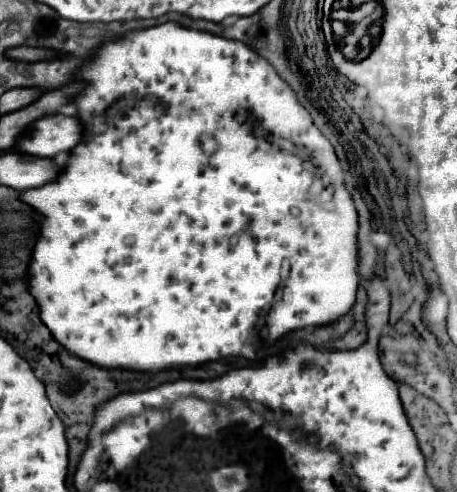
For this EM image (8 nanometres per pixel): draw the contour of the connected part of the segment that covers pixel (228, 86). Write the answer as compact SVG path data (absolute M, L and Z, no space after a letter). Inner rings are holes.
M166 21L148 29L126 33L116 41L100 45L100 49L96 49L96 57L92 57L92 61L84 61L74 81L84 81L84 93L76 93L76 97L72 97L72 105L76 107L76 117L80 121L92 119L94 113L104 111L120 95L135 93L138 98L143 99L131 102L133 105L126 108L123 117L116 119L116 123L110 123L104 133L86 135L82 143L78 143L70 151L70 159L62 167L56 181L20 193L20 201L26 201L26 205L32 205L32 209L36 209L36 213L42 213L44 217L40 241L36 241L32 265L28 267L28 289L32 289L36 305L40 305L40 321L50 329L52 337L56 337L56 341L60 341L60 345L70 355L80 357L102 369L146 373L162 373L178 367L200 367L208 361L218 361L226 357L246 357L256 361L258 347L250 343L250 339L256 339L260 335L260 325L268 325L268 337L274 343L286 333L310 325L334 323L354 307L360 283L358 213L354 209L354 201L344 189L344 177L330 141L320 133L320 129L316 129L310 113L300 105L292 87L284 79L280 79L276 69L272 69L272 65L264 57L260 57L254 49L248 49L248 45L244 45L242 41L232 41L206 31L186 29L176 21ZM148 97L157 98L160 104L151 103ZM244 107L248 107L256 119ZM200 133L218 133L220 149L214 155L208 157L200 149ZM314 181L322 183L320 193L312 193ZM290 209L298 209L298 215L292 215Z

